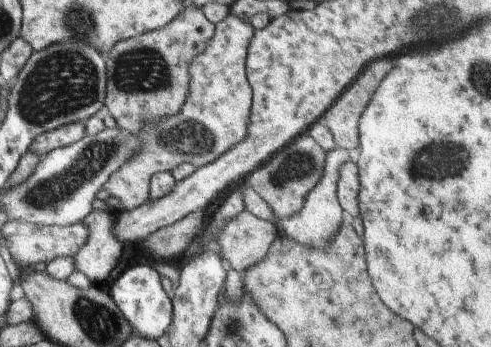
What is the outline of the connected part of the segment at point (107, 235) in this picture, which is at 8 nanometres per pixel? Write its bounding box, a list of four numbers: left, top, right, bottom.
[74,210,123,286]

